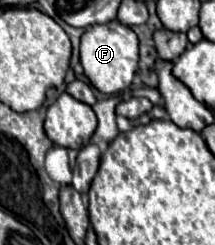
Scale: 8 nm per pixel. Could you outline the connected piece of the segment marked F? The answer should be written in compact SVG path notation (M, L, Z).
M109 21L105 25L89 27L81 37L81 65L89 83L105 95L115 95L127 89L133 83L139 63L137 45L139 45L137 35L127 25L121 25L119 21Z

